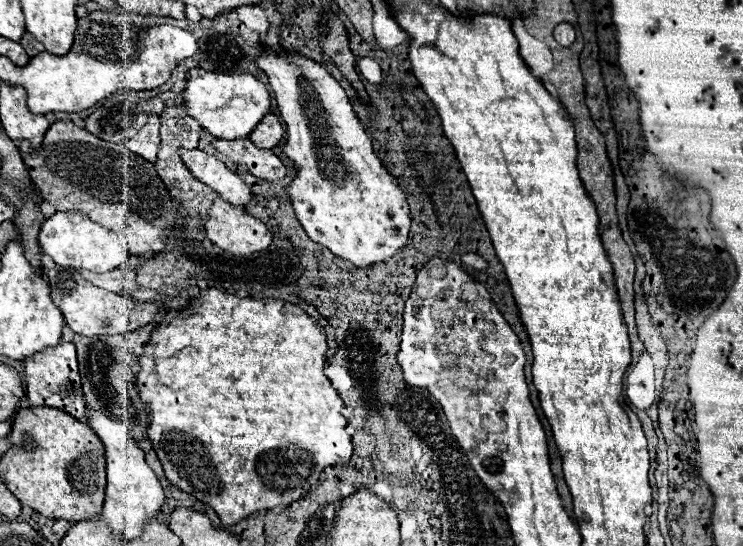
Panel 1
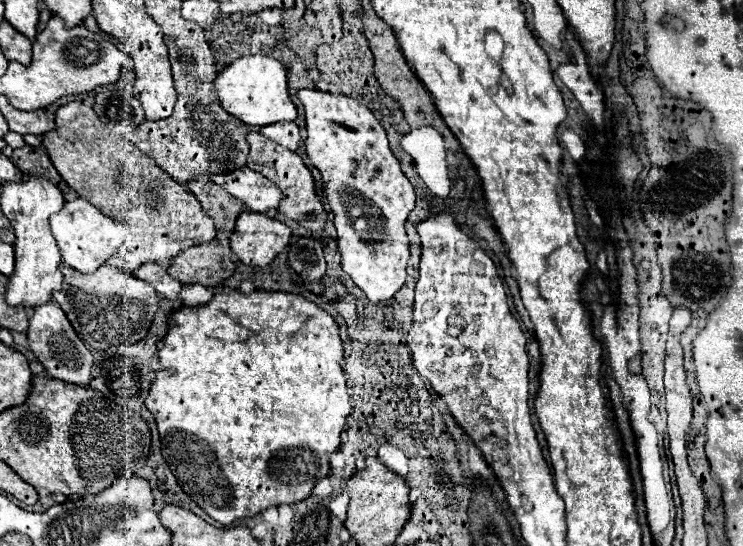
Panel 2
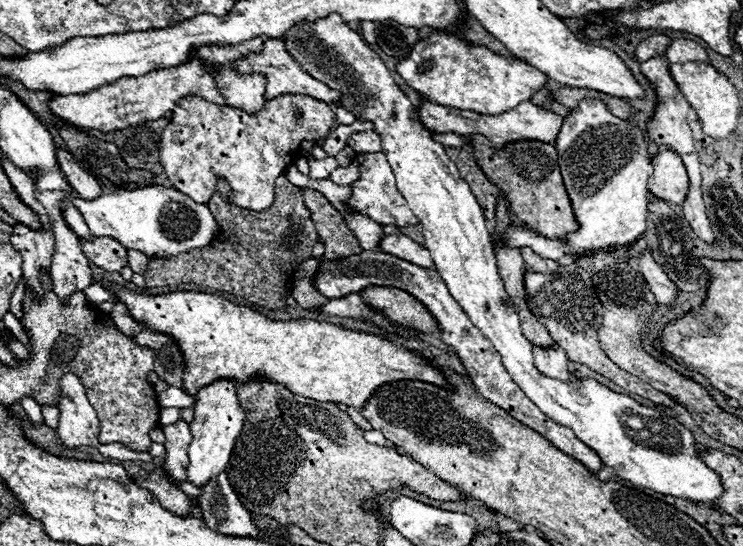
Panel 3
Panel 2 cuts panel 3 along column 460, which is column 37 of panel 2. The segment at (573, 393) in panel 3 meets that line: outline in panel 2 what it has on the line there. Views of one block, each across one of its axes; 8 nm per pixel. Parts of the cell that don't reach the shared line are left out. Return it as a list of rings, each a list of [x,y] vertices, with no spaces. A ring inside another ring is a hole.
[[[24,176],[20,182],[8,182],[2,188],[2,212],[10,220],[16,242],[14,242],[14,276],[8,278],[6,286],[6,302],[22,308],[38,308],[38,304],[48,304],[52,300],[52,294],[58,292],[62,286],[62,274],[58,266],[62,264],[60,248],[56,246],[56,240],[50,232],[50,214],[62,210],[64,196],[62,192],[48,182],[46,178],[34,178]],[[28,178],[28,182],[26,182]]]

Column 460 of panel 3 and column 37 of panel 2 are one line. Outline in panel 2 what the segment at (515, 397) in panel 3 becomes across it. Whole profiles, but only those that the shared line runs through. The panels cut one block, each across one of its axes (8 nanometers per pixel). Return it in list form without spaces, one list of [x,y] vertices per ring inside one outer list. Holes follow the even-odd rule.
[[[48,302],[44,306],[34,308],[34,314],[30,318],[30,328],[28,328],[28,344],[30,350],[34,352],[36,360],[44,366],[44,374],[62,380],[66,384],[78,384],[78,386],[88,386],[90,382],[90,368],[92,368],[92,354],[80,340],[80,336],[74,332],[70,326],[66,314],[56,302]]]

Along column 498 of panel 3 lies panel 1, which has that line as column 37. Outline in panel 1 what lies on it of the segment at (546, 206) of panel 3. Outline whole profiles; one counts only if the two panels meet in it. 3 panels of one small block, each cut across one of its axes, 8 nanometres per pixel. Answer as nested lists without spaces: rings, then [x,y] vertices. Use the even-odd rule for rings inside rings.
[[[70,120],[54,122],[38,150],[28,142],[16,142],[16,146],[44,202],[56,210],[80,210],[96,224],[112,230],[132,254],[160,252],[168,232],[172,232],[170,226],[182,224],[182,218],[176,218],[178,204],[170,200],[154,164],[134,156],[126,146],[98,140]]]

